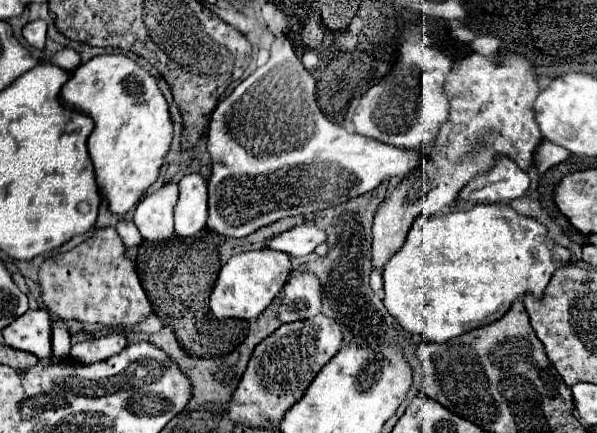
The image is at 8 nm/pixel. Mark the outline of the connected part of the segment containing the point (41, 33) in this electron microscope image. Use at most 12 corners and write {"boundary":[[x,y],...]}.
{"boundary":[[28,22],[22,36],[34,48],[44,48],[46,22]]}

